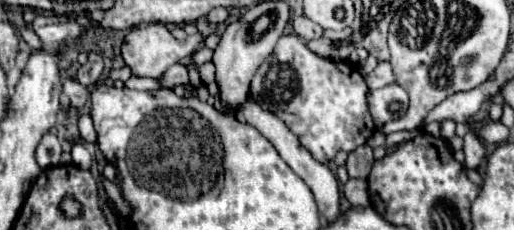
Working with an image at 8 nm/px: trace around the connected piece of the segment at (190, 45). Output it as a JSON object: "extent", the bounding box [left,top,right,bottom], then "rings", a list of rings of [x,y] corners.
{"extent":[122,23,203,79],"rings":[[[148,23],[142,27],[134,27],[126,35],[124,45],[122,45],[122,57],[124,57],[124,63],[130,67],[132,75],[160,79],[170,65],[179,63],[180,60],[197,51],[202,41],[203,37],[199,33],[188,36],[184,41],[176,41],[162,23]]]}

